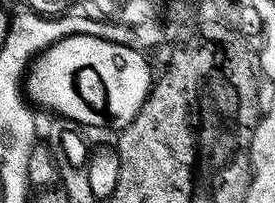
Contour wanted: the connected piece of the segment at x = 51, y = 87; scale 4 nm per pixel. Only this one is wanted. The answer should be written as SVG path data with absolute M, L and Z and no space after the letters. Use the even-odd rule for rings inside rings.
M72 35L55 41L50 47L41 52L30 63L28 74L24 79L24 91L31 104L39 103L47 107L50 113L66 121L86 127L127 127L140 113L144 101L150 95L152 75L146 64L147 56L137 47L129 47L123 43L113 43L95 35Z

